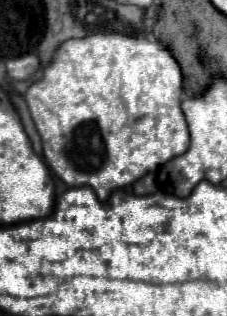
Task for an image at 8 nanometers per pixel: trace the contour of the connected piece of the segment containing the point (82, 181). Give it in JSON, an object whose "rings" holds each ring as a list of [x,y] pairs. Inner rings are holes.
{"rings":[[[141,30],[99,32],[85,38],[65,40],[49,66],[43,68],[41,80],[25,92],[31,118],[43,142],[43,156],[55,176],[69,186],[89,186],[101,202],[121,188],[131,186],[163,162],[187,152],[189,130],[181,112],[183,76],[171,50],[161,42],[151,42]]]}

